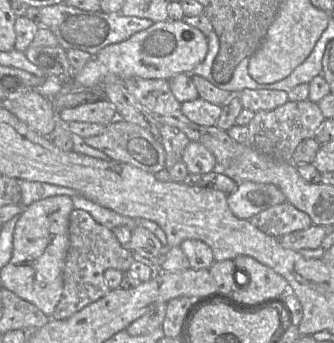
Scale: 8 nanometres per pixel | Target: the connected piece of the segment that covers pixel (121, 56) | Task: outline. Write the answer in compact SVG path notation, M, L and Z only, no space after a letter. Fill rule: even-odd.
M168 19L154 22L149 28L137 32L123 42L106 46L80 71L72 72L64 79L71 78L77 85L82 85L87 89L102 89L108 77L169 80L179 73L191 73L204 61L207 52L208 38L203 32L182 20Z

